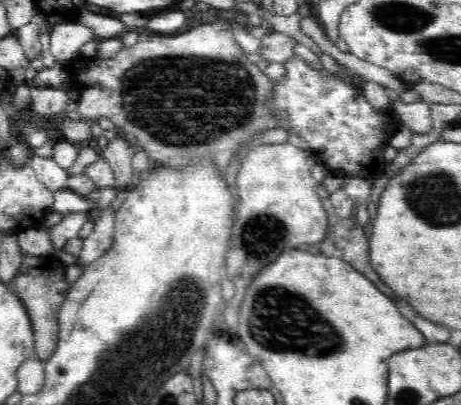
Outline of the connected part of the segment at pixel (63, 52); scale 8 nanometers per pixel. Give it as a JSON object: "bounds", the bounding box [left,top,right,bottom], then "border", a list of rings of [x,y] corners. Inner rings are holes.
{"bounds":[49,23,96,62],"border":[[[63,23],[50,31],[49,53],[57,62],[72,59],[78,50],[96,38],[90,28],[78,23]]]}

